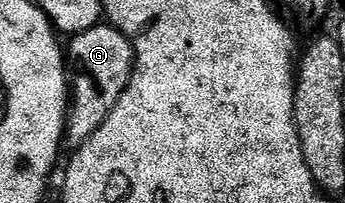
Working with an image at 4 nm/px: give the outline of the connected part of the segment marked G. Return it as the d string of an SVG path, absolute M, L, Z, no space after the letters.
M103 21L97 27L82 31L68 43L68 59L72 64L72 98L68 103L68 118L64 143L76 149L112 113L116 101L134 72L134 44L131 36L120 27Z

